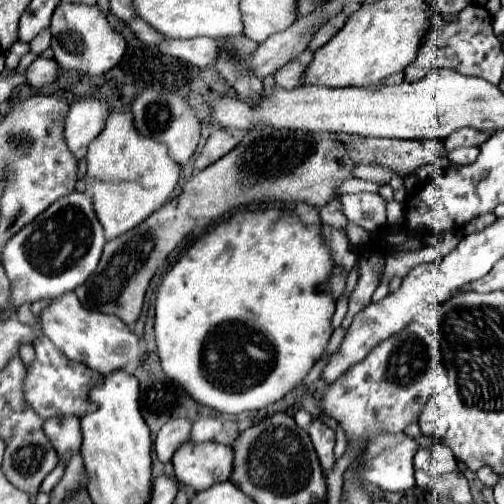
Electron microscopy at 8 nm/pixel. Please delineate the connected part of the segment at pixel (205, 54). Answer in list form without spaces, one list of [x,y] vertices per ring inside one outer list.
[[[194,37],[194,39],[164,39],[156,45],[164,55],[176,57],[186,61],[194,67],[208,67],[212,65],[214,57],[218,55],[216,39],[210,37]]]

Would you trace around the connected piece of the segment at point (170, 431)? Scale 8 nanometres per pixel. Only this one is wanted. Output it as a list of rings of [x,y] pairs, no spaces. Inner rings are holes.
[[[172,419],[172,421],[168,421],[158,431],[158,437],[154,441],[158,461],[168,463],[172,459],[174,451],[180,447],[180,443],[190,439],[190,429],[192,429],[192,423],[188,419]]]

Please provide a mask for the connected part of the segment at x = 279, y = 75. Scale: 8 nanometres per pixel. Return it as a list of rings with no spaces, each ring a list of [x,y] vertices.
[[[302,51],[294,61],[286,63],[276,71],[276,85],[282,89],[294,89],[304,83],[304,73],[312,63],[312,51]]]

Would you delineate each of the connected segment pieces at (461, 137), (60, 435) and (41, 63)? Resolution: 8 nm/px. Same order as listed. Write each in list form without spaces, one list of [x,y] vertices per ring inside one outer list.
[[[462,127],[462,129],[454,131],[450,137],[446,137],[444,145],[448,151],[452,151],[456,147],[480,147],[484,141],[488,141],[488,133],[470,129],[470,127]]]
[[[70,417],[70,421],[58,421],[58,419],[44,421],[44,433],[58,453],[58,463],[64,461],[66,453],[80,451],[82,429],[80,429],[80,421],[76,417]]]
[[[38,57],[26,71],[26,85],[32,89],[42,89],[58,81],[58,63],[54,59]]]

